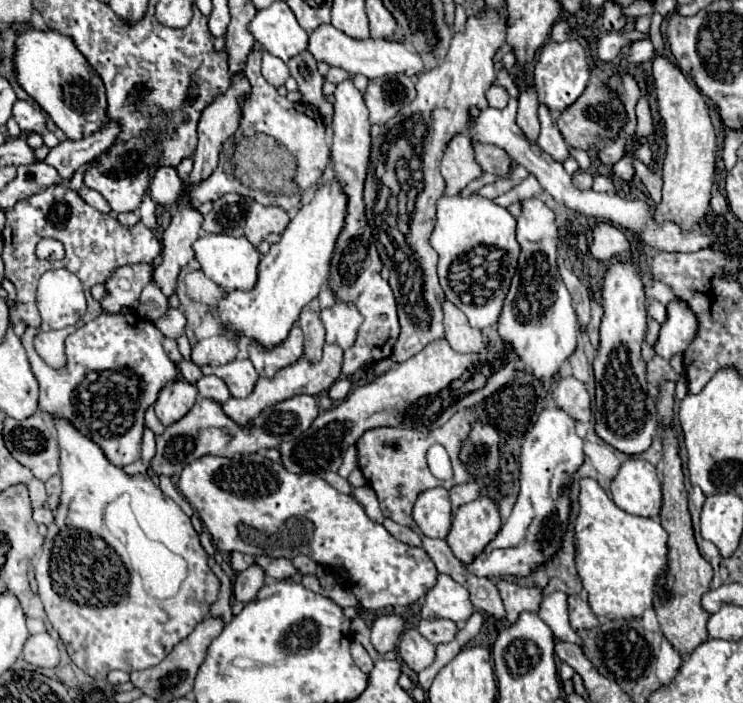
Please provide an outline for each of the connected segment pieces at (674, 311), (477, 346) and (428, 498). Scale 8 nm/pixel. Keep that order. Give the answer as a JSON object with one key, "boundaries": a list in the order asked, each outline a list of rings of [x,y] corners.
{"boundaries":[[[[669,302],[667,320],[661,324],[661,330],[653,348],[661,358],[669,360],[671,356],[681,354],[689,346],[689,342],[695,338],[695,330],[697,330],[697,318],[687,308],[687,304]]],[[[445,300],[443,304],[445,312],[445,340],[451,344],[451,348],[459,354],[481,354],[485,350],[485,340],[481,330],[471,328],[467,322],[467,316]]],[[[431,488],[419,494],[413,506],[419,530],[429,538],[445,538],[451,528],[451,504],[445,488]]]]}

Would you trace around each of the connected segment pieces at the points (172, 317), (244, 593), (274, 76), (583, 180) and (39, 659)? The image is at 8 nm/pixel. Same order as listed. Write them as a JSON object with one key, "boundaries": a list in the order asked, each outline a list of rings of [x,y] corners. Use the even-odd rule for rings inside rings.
{"boundaries":[[[[169,308],[169,312],[163,316],[163,318],[159,318],[157,322],[157,328],[169,338],[177,338],[177,336],[181,336],[183,334],[183,328],[185,328],[185,316],[183,316],[183,310],[173,310],[173,308]]],[[[249,566],[247,570],[239,572],[237,578],[235,578],[235,584],[233,584],[233,596],[237,602],[253,602],[259,588],[263,586],[263,580],[265,580],[265,574],[259,566]]],[[[267,50],[263,52],[263,76],[265,80],[279,88],[285,84],[285,80],[289,78],[289,70],[287,70],[287,64],[281,60],[281,58],[275,58],[273,54],[267,54]]],[[[579,170],[577,174],[573,174],[573,182],[575,186],[579,186],[579,190],[589,190],[593,186],[593,176],[589,172]]],[[[47,632],[29,636],[25,642],[25,648],[23,648],[23,660],[33,666],[55,668],[59,664],[57,642]]]]}

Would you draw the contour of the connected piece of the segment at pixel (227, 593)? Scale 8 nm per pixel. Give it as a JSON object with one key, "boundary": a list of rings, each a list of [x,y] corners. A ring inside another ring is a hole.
{"boundary":[[[208,557],[208,564],[211,566],[211,570],[219,576],[219,580],[221,580],[221,592],[219,592],[217,602],[211,606],[211,616],[221,618],[223,624],[228,624],[233,619],[231,610],[231,580],[229,580],[229,576],[221,570],[221,566],[217,564],[215,558]]]}

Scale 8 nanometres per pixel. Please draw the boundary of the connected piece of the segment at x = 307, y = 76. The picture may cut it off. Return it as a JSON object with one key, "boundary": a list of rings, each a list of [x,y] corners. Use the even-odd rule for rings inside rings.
{"boundary":[[[301,52],[293,56],[289,62],[291,76],[299,84],[301,102],[305,106],[311,106],[311,110],[317,110],[321,116],[331,118],[333,116],[333,104],[323,94],[323,76],[317,72],[317,62],[309,52]]]}

